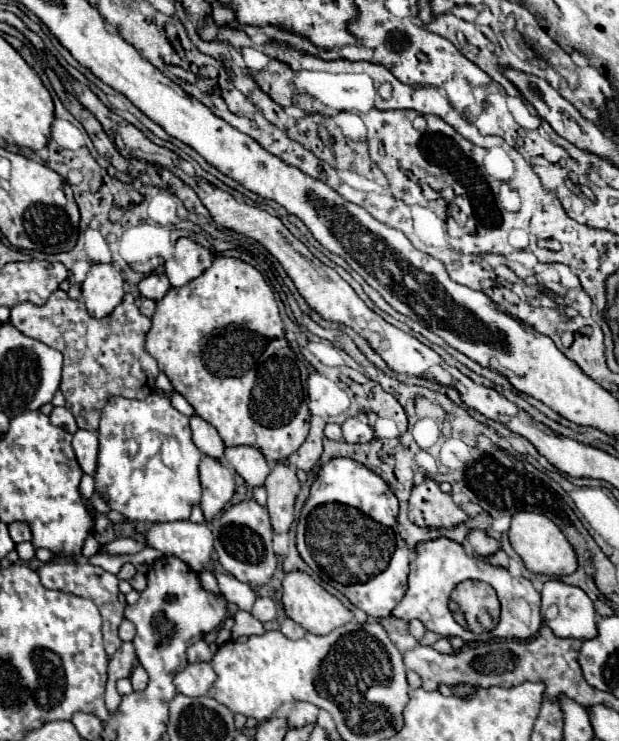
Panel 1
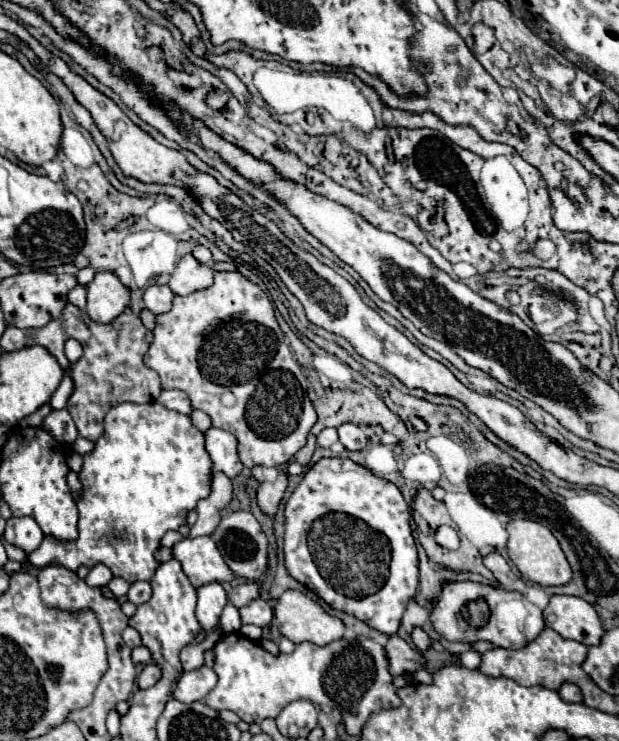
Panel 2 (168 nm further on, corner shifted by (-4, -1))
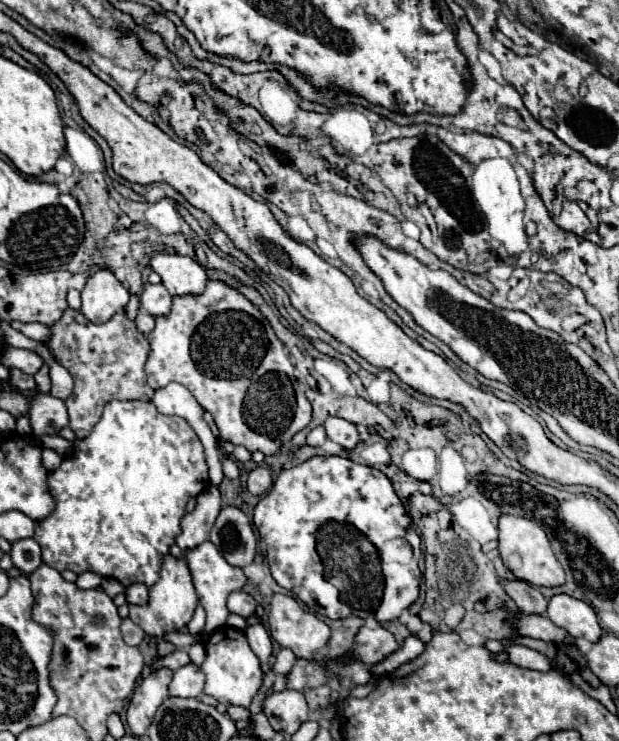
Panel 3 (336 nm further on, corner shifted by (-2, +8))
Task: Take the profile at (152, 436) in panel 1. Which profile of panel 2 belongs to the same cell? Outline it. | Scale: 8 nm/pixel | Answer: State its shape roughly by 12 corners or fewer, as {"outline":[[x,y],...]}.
{"outline":[[124,402],[84,454],[78,538],[28,562],[150,582],[210,494],[204,434]]}

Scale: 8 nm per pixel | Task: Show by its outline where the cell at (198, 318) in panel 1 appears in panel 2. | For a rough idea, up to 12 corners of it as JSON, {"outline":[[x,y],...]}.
{"outline":[[238,272],[174,296],[144,364],[284,466],[316,424],[272,300]]}

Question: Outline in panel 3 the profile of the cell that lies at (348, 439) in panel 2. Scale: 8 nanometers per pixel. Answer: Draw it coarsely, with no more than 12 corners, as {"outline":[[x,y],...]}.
{"outline":[[328,417],[328,439],[344,449],[360,441],[356,425],[346,419]]}

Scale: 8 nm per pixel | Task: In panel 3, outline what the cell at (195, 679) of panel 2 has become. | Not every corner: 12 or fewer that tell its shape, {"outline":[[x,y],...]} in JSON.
{"outline":[[188,663],[174,671],[170,695],[200,697],[204,673]]}

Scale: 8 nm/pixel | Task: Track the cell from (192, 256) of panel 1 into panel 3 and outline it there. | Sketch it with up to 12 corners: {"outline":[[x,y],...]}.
{"outline":[[158,253],[150,267],[170,295],[206,287],[204,267],[188,255]]}

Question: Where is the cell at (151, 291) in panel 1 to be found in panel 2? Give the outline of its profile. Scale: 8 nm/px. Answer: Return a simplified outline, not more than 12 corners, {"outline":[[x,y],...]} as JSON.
{"outline":[[150,286],[144,292],[144,306],[152,314],[172,308],[168,286]]}

